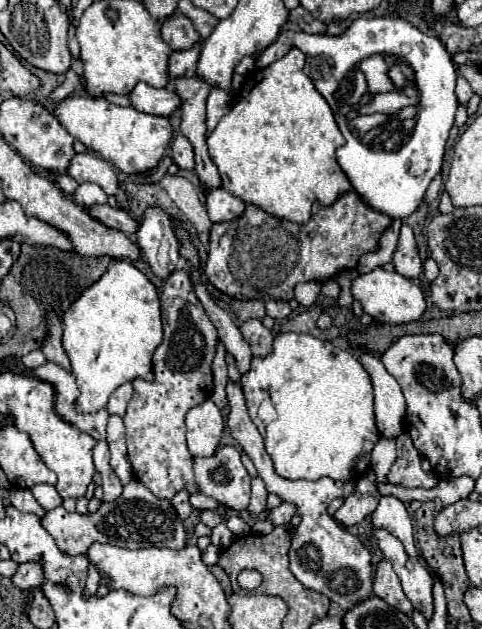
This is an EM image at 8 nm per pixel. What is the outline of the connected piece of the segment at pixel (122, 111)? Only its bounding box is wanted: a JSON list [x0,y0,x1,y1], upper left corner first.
[51,95,173,173]

